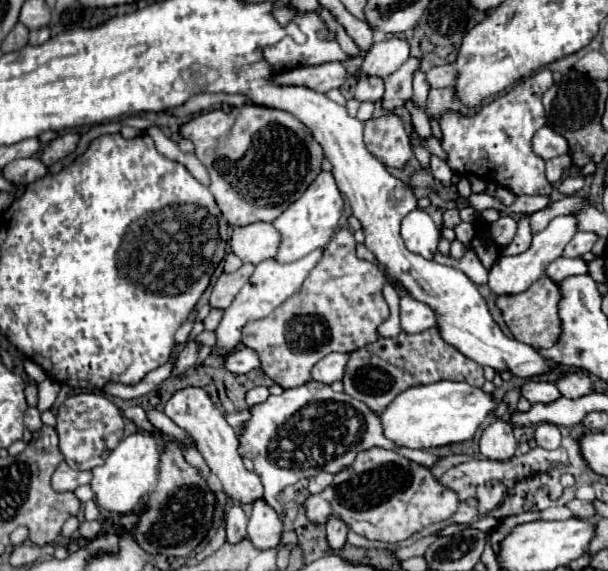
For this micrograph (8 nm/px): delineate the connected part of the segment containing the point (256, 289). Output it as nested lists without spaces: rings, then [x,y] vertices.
[[[316,249],[312,253],[308,253],[306,257],[294,261],[294,263],[278,263],[276,259],[266,259],[264,263],[256,265],[252,277],[248,279],[248,283],[242,287],[242,291],[236,295],[232,307],[228,307],[224,311],[224,317],[220,321],[220,327],[216,329],[216,337],[218,337],[218,345],[214,347],[220,355],[226,355],[228,351],[232,351],[238,343],[240,343],[240,331],[242,327],[252,321],[252,319],[264,319],[266,315],[270,315],[278,305],[282,305],[286,299],[290,299],[294,293],[300,291],[304,279],[310,275],[310,271],[318,265],[318,261],[322,259],[322,249]]]

